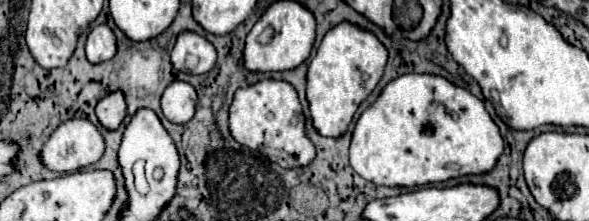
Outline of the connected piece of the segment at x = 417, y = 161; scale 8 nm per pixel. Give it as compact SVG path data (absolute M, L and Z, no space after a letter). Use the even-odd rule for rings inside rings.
M402 74L388 82L376 102L360 114L350 142L350 166L376 186L412 188L466 174L484 174L494 168L502 150L500 130L486 112L480 98L476 98L466 88L454 86L442 76Z

